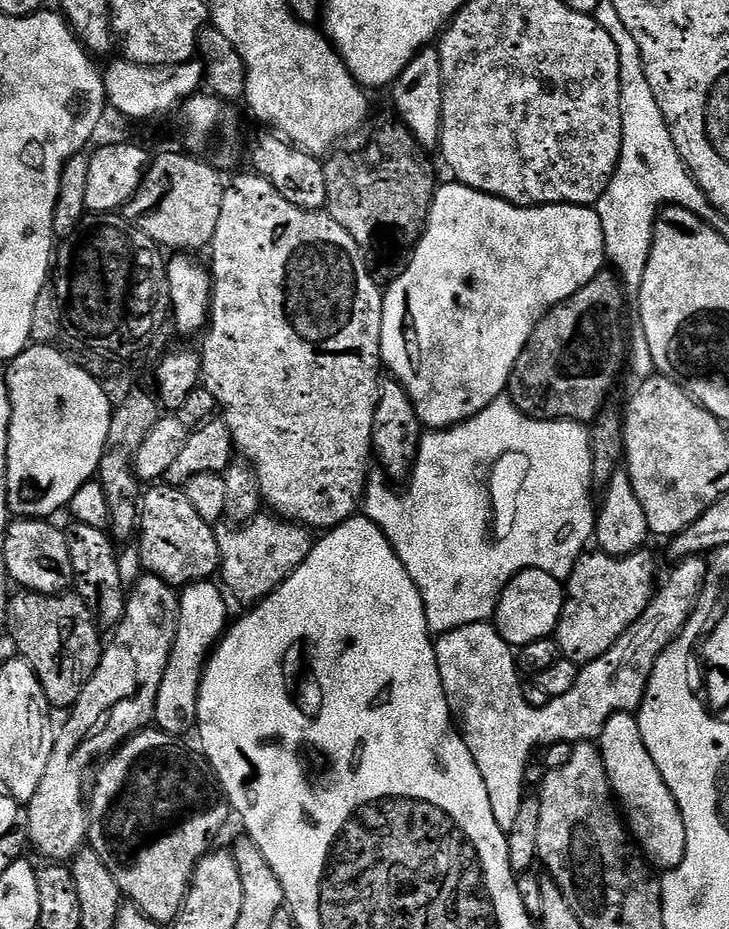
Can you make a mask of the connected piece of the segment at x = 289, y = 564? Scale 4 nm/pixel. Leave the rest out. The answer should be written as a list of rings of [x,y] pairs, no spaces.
[[[275,514],[255,516],[231,530],[233,532],[227,532],[224,526],[216,528],[216,541],[222,561],[218,576],[220,580],[224,579],[223,587],[228,592],[232,591],[244,606],[265,600],[312,553],[313,533],[303,524],[281,520]]]

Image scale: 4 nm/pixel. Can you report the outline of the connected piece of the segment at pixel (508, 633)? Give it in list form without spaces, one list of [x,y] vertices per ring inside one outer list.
[[[523,568],[502,590],[496,601],[494,627],[513,649],[525,648],[530,642],[549,639],[555,633],[564,609],[565,585],[546,570]]]

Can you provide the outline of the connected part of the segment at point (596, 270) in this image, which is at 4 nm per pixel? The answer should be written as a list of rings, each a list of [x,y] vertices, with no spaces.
[[[449,182],[437,187],[436,195],[432,197],[432,209],[428,211],[428,223],[424,235],[420,237],[416,247],[410,253],[408,267],[405,268],[397,280],[387,285],[384,292],[384,305],[382,306],[382,338],[380,339],[380,359],[383,367],[390,371],[391,379],[398,381],[404,388],[405,394],[410,398],[414,410],[418,414],[421,425],[428,430],[443,430],[455,428],[465,420],[474,418],[486,406],[505,395],[508,383],[512,377],[514,366],[536,328],[536,323],[544,317],[554,306],[570,298],[586,282],[590,282],[598,275],[606,264],[604,250],[604,235],[602,222],[595,207],[582,204],[543,204],[540,208],[520,208],[516,204],[508,204],[496,196],[488,196],[465,184]]]

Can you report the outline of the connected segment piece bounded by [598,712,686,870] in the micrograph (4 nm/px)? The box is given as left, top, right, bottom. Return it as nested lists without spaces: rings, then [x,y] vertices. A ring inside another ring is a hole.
[[[631,712],[614,714],[599,734],[598,747],[631,839],[653,869],[678,868],[686,854],[686,826],[674,794],[670,794],[654,758],[650,758],[650,750],[646,750],[646,742],[642,742],[639,719]]]

